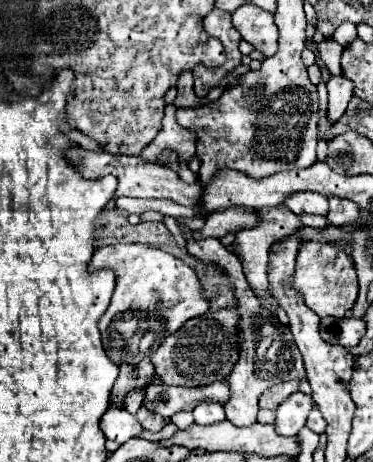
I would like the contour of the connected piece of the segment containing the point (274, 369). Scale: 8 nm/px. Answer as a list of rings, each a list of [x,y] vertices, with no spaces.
[[[177,220],[177,224],[179,224],[181,234],[183,234],[185,242],[187,242],[187,252],[191,256],[199,258],[199,260],[219,264],[229,274],[231,284],[235,288],[237,304],[239,304],[239,310],[241,310],[241,320],[239,320],[241,356],[239,356],[239,362],[235,364],[233,372],[227,378],[227,384],[231,388],[231,400],[227,400],[227,404],[223,408],[225,408],[227,418],[235,426],[251,426],[251,424],[257,422],[257,412],[259,412],[257,400],[259,400],[261,392],[265,392],[269,386],[279,384],[283,380],[293,380],[293,378],[305,376],[303,356],[301,356],[301,352],[299,352],[299,348],[297,348],[297,344],[295,344],[295,340],[291,336],[289,326],[281,324],[277,320],[277,316],[273,312],[269,312],[267,308],[263,308],[259,304],[259,300],[255,298],[255,294],[253,294],[253,290],[251,290],[245,274],[243,274],[239,258],[231,250],[227,250],[219,240],[215,240],[215,238],[195,240],[191,228],[187,228],[179,220]]]

